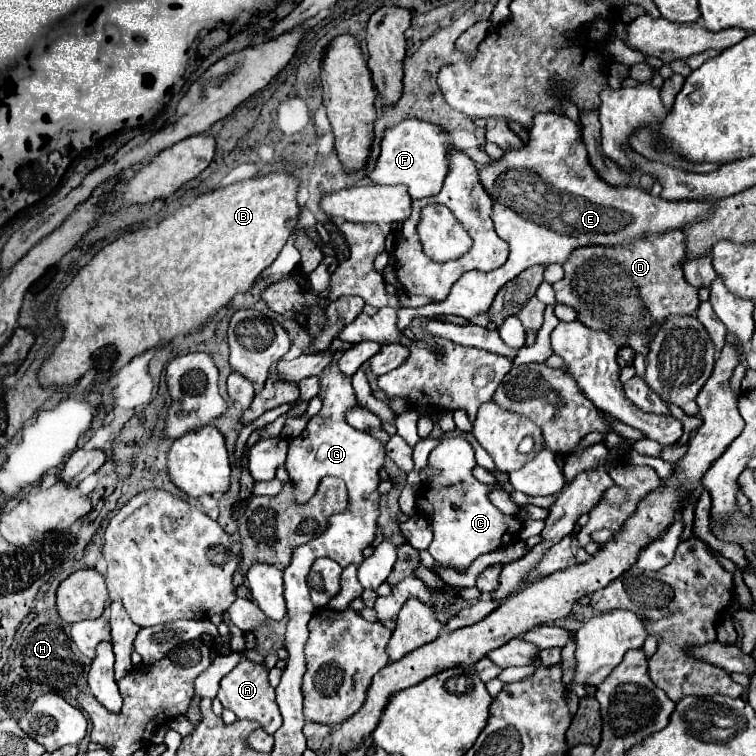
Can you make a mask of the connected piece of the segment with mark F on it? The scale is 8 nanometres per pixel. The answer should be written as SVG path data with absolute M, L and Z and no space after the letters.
M405 119L399 125L385 129L381 139L381 153L375 161L375 167L365 177L375 185L405 185L411 199L437 195L447 175L447 149L449 143L441 127L427 121Z

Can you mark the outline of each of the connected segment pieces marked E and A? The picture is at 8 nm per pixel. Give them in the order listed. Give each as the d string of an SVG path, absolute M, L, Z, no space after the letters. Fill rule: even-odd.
M553 111L537 113L523 147L509 149L499 161L479 167L479 179L485 187L485 193L493 199L491 219L495 219L495 231L503 241L509 243L507 263L497 271L471 271L463 275L453 285L449 297L441 303L401 309L397 315L397 328L401 332L414 317L459 315L473 319L473 315L487 311L493 297L505 283L533 265L563 265L579 247L629 245L635 239L643 239L645 235L683 229L685 225L711 217L717 201L665 201L661 197L651 197L639 187L609 187L609 183L601 181L589 163L579 123ZM521 215L527 215L527 219Z
M241 661L231 673L221 679L217 699L223 703L225 709L231 709L237 719L257 721L269 735L273 735L281 727L281 713L275 703L275 689L269 685L267 673L269 671L263 665L257 665L253 661Z

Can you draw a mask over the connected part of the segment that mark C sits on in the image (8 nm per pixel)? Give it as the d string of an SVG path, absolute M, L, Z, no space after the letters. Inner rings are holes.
M449 435L441 439L429 455L429 465L439 469L439 473L421 485L417 493L417 507L433 523L435 537L429 545L429 553L437 565L467 569L479 555L491 553L517 539L521 519L517 519L517 515L503 515L487 499L487 493L497 485L485 485L473 477L471 471L475 467L475 451L465 437ZM451 505L459 505L459 511L455 511Z

